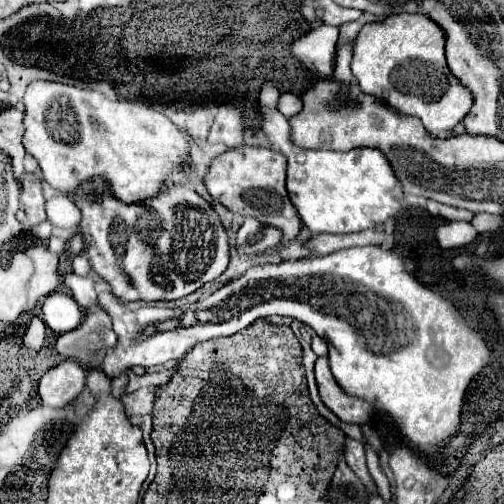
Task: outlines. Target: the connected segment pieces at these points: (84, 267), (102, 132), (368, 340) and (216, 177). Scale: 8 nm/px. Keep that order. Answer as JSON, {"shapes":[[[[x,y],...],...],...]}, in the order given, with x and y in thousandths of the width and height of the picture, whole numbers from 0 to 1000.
{"shapes":[[[[155,502],[147,514],[143,514],[143,534],[151,546],[171,546],[179,538],[179,522],[171,514],[167,502]]],[[[63,161],[48,188],[48,292],[75,319],[87,355],[119,379],[151,379],[163,359],[183,351],[210,351],[222,383],[250,403],[290,399],[306,391],[345,347],[345,331],[369,327],[377,315],[377,288],[365,280],[353,252],[321,224],[286,204],[218,200],[198,181],[155,177],[107,161]]],[[[754,486],[694,490],[639,510],[500,530],[476,554],[448,562],[413,593],[361,609],[361,617],[381,613],[385,621],[417,617],[421,633],[393,637],[381,649],[357,649],[357,613],[282,609],[274,617],[258,617],[242,601],[234,601],[222,581],[198,581],[194,605],[218,625],[226,657],[234,665],[234,685],[210,700],[202,720],[206,740],[218,752],[234,748],[250,732],[262,732],[266,724],[302,728],[361,712],[389,681],[464,665],[516,629],[575,625],[615,645],[623,661],[651,681],[655,732],[671,764],[690,784],[722,792],[746,815],[770,823],[794,851],[794,863],[817,887],[833,891],[845,903],[869,903],[869,895],[913,855],[917,784],[925,780],[933,756],[960,732],[972,708],[972,696],[956,669],[925,645],[905,609],[877,585],[833,565],[802,534],[802,518],[794,514],[794,506],[778,494],[758,494]]],[[[476,288],[468,296],[433,308],[405,347],[409,379],[425,399],[440,403],[468,427],[508,431],[516,442],[556,454],[560,458],[556,486],[571,486],[599,450],[591,423],[567,383],[563,359],[567,359],[567,312],[556,300],[508,288]]]]}

